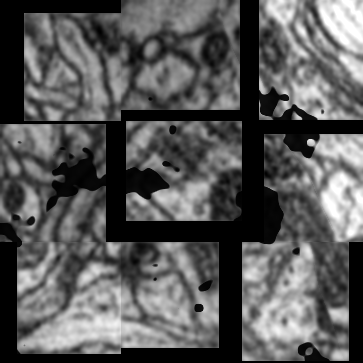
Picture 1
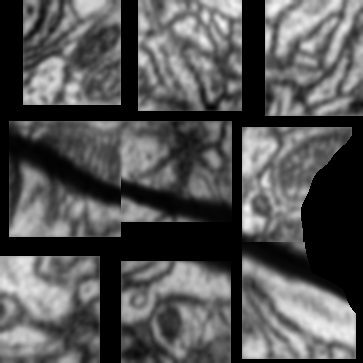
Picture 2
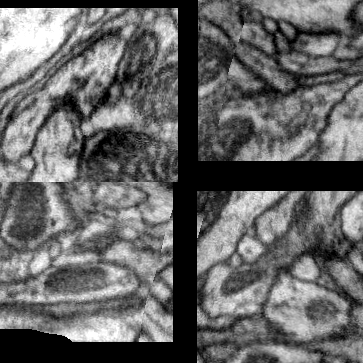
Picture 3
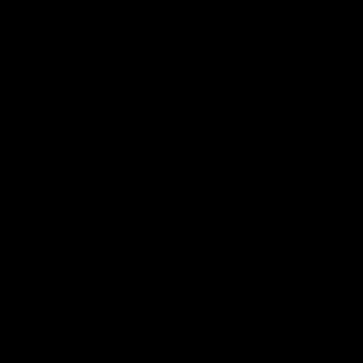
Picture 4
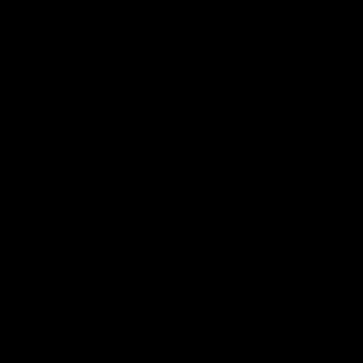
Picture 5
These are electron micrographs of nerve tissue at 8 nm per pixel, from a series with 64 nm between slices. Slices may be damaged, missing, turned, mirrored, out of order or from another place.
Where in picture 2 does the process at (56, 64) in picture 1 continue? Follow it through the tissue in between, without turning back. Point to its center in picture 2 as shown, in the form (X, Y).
(318, 41)

